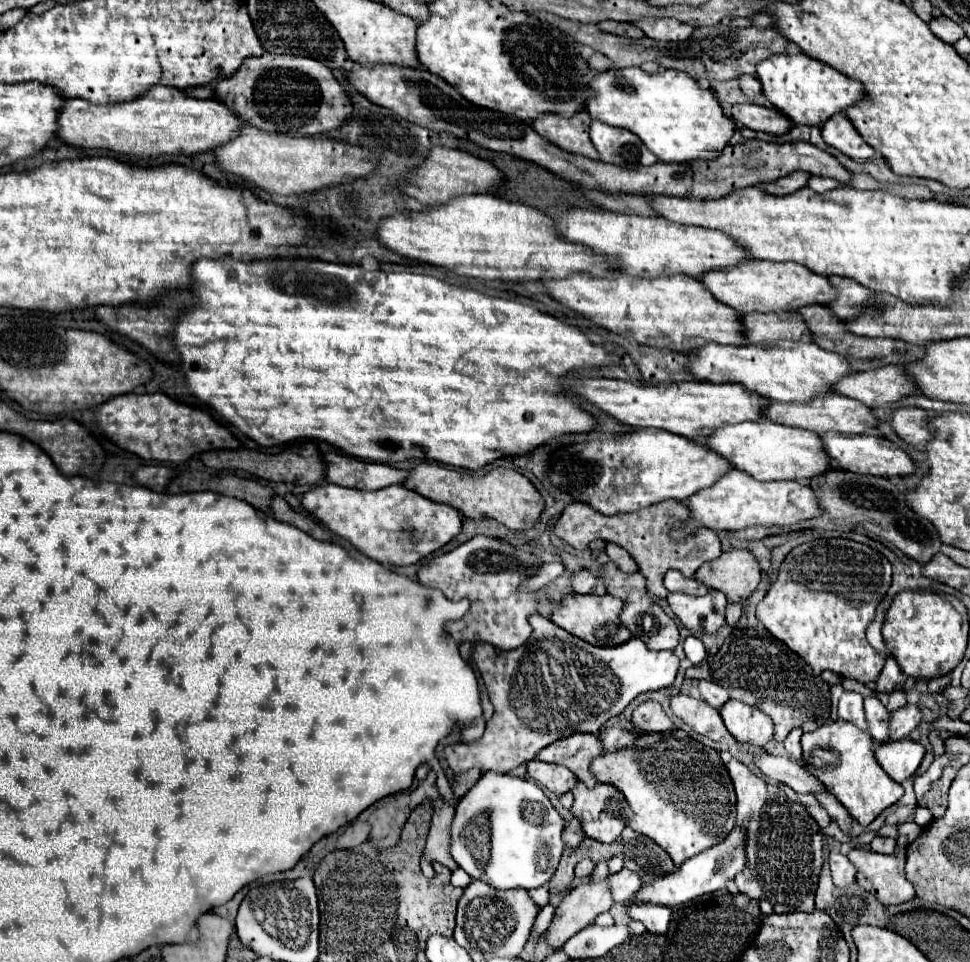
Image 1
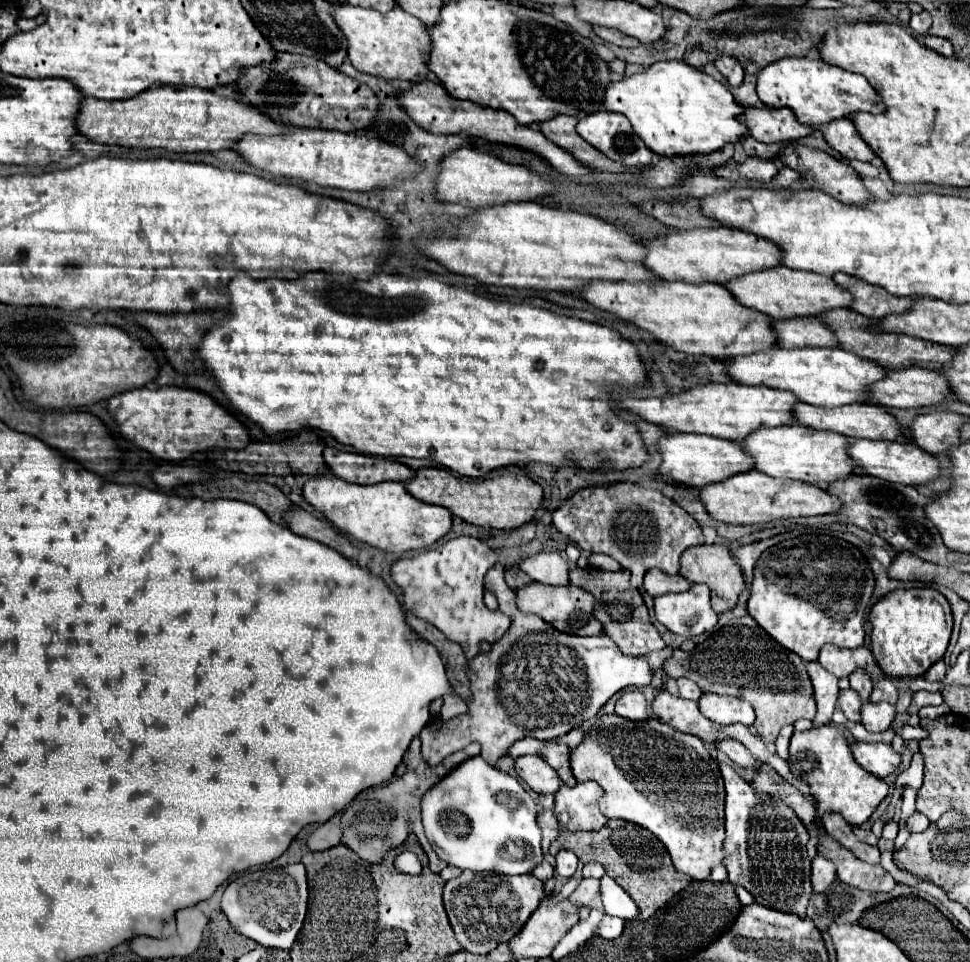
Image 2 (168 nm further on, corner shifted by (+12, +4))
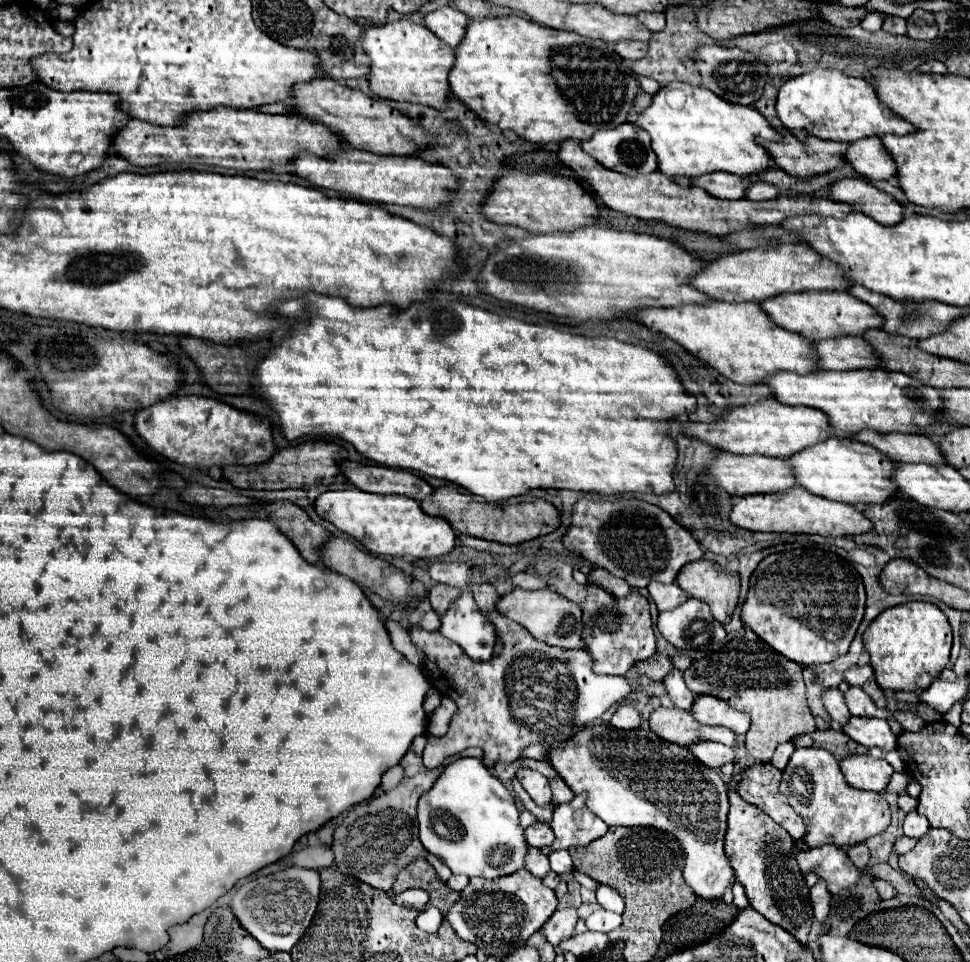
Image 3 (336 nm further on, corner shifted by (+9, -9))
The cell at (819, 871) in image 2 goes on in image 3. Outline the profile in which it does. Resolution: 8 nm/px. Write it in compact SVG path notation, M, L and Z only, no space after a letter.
M819 880L819 882L811 888L809 898L811 898L811 906L813 906L815 918L817 918L819 922L825 920L825 916L829 914L829 908L831 908L831 894L829 894L829 890L827 890L827 886L825 886L823 880Z

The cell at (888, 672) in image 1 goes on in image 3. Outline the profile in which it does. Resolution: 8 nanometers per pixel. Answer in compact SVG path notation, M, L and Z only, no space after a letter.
M853 686L853 688L849 688L849 690L845 692L845 704L847 704L847 708L849 708L849 712L851 712L853 716L883 718L883 710L877 708L877 706L869 700L869 696L867 696L861 688L857 688L857 686Z

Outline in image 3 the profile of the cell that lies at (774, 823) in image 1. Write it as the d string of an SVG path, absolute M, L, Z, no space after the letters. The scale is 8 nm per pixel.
M729 790L729 804L731 810L725 832L725 854L737 880L747 892L749 904L769 922L797 936L797 942L805 946L813 922L813 910L809 904L809 890L797 870L797 862L793 860L795 840L779 824L773 824L761 808L747 804L735 790Z

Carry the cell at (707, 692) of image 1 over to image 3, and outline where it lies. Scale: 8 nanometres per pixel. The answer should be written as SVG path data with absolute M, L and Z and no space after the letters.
M673 668L661 682L663 682L663 686L665 686L669 698L673 700L673 704L675 704L677 708L681 708L681 710L691 710L691 706L693 706L693 702L695 702L695 696L693 696L693 692L689 692L689 688L687 688L687 684L685 684L685 680L683 680L683 672L681 672L681 670Z

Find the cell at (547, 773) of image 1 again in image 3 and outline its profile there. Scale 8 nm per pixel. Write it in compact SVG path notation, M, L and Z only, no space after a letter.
M519 768L519 770L517 770L517 778L519 778L519 782L523 784L523 788L527 790L527 794L529 794L539 806L545 806L545 804L551 802L549 782L547 782L547 778L541 776L537 770Z

